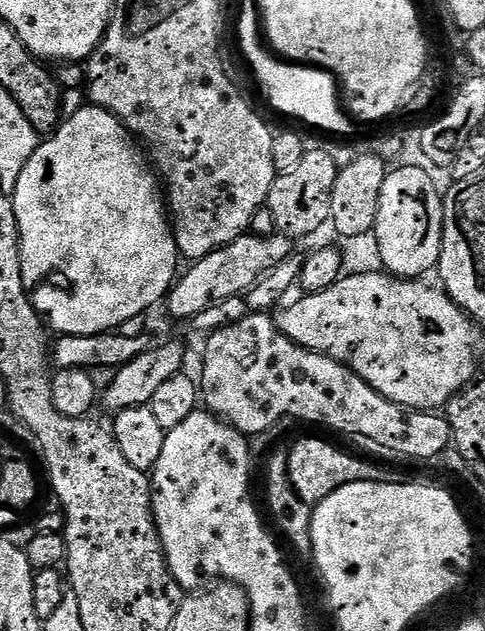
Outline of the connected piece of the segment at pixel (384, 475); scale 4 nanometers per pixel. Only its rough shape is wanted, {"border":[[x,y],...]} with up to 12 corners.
{"border":[[301,439],[289,476],[310,505],[355,481],[403,485],[407,475],[364,463],[325,439]]}

